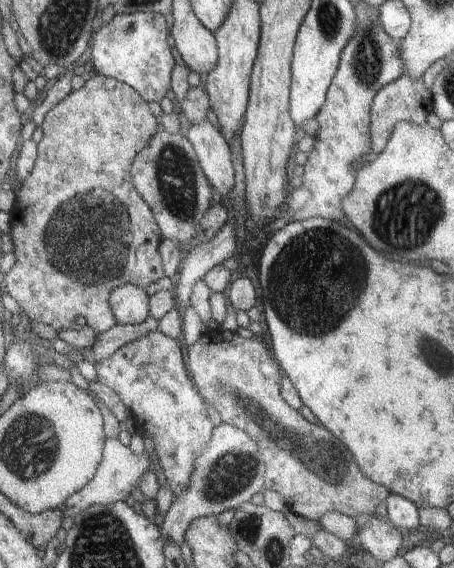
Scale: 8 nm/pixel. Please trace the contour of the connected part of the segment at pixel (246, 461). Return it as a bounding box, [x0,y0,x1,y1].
[159,423,266,546]

